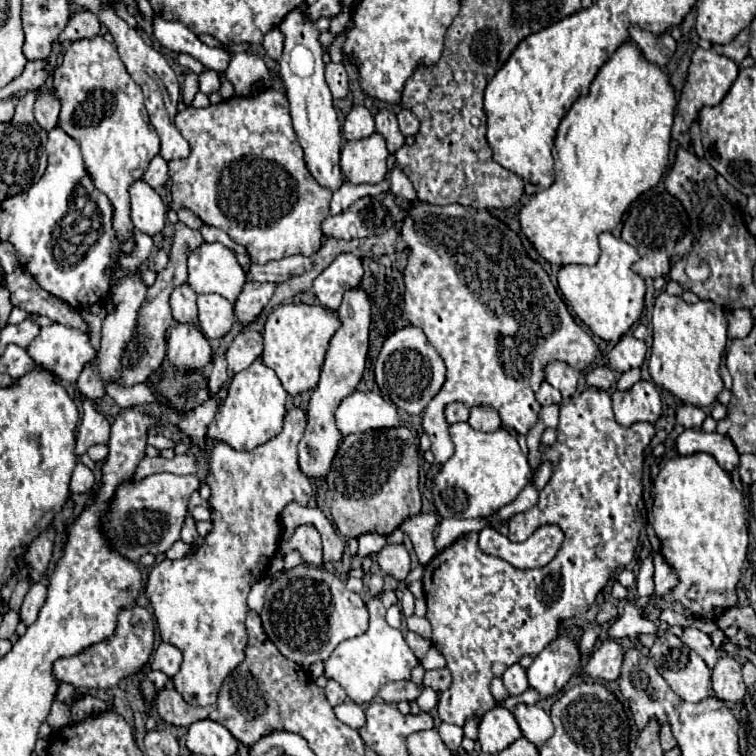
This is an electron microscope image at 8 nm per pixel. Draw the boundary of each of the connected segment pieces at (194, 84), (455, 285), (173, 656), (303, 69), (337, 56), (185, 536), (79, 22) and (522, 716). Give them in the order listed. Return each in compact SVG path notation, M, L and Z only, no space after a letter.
M189 71L187 75L185 75L185 85L183 85L183 101L187 103L187 105L191 105L191 101L193 101L193 97L195 97L195 93L199 91L199 75L197 73L193 73L193 71Z
M419 203L411 207L409 217L403 219L401 235L409 245L409 265L405 269L405 315L411 325L423 329L447 367L445 385L423 413L423 429L431 439L435 465L443 467L455 453L449 423L445 421L445 407L453 401L461 401L467 407L479 405L481 401L489 403L499 411L505 427L527 435L541 409L535 391L543 381L543 367L549 361L559 359L581 371L597 355L595 341L573 321L543 267L525 255L521 239L487 211L463 205L439 207Z
M161 643L151 659L151 669L159 669L165 675L173 677L181 667L181 651L169 643Z
M305 3L295 7L279 25L279 29L285 33L285 49L281 59L281 77L285 83L285 91L291 105L291 119L293 129L297 133L299 145L305 155L307 169L315 177L315 181L331 191L337 191L343 185L341 167L339 167L339 155L341 155L341 125L337 119L337 113L333 109L333 97L331 91L323 79L323 47L319 45L317 37L323 29L329 27L331 19L319 19L315 23L303 19Z
M339 35L333 42L333 45L329 47L329 54L331 61L334 63L341 63L343 57L342 44L345 41L345 35Z
M187 517L187 523L185 523L183 531L181 531L181 541L187 543L187 545L193 545L197 541L197 537L199 535L197 535L197 529L195 529L195 521L191 517Z
M79 11L71 15L67 27L61 31L59 41L77 41L77 39L95 39L99 35L101 21L91 11Z
M517 705L513 715L521 727L523 737L535 747L541 747L553 735L553 723L539 705Z

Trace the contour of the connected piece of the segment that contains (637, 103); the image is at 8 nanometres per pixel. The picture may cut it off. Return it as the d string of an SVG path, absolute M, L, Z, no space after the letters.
M629 41L599 69L591 83L591 93L579 97L575 105L561 119L557 129L553 159L555 183L535 195L519 211L519 225L535 251L551 265L595 265L601 249L597 243L599 233L613 231L627 207L647 189L655 187L663 177L669 163L669 141L675 113L675 95L667 75L661 67L647 63Z

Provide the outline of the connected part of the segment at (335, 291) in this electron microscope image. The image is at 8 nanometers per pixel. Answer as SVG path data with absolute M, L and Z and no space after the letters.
M343 253L313 281L313 291L323 307L337 311L343 301L343 295L349 289L359 287L361 279L363 279L361 259L351 253Z

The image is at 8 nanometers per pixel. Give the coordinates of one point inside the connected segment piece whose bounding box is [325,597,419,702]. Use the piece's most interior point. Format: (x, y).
(362, 666)

